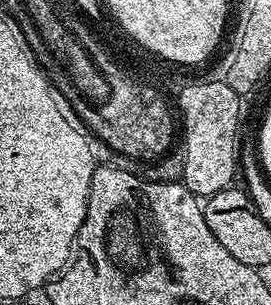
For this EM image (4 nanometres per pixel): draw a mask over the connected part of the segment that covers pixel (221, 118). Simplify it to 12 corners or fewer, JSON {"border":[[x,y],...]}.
{"border":[[191,84],[182,183],[206,198],[237,176],[240,93]]}

